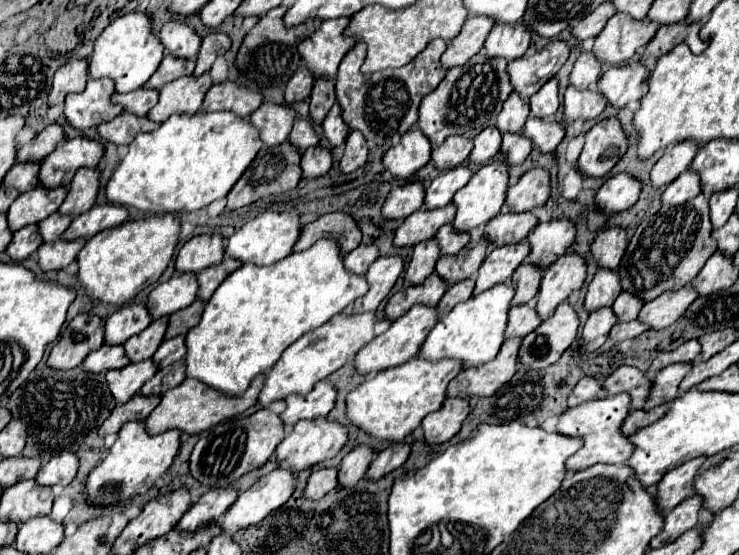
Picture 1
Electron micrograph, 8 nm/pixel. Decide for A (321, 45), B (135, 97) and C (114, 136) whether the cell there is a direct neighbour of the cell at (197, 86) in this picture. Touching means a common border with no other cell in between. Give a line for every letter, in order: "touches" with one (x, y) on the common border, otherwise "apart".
A: apart
B: touches (155, 103)
C: touches (152, 120)

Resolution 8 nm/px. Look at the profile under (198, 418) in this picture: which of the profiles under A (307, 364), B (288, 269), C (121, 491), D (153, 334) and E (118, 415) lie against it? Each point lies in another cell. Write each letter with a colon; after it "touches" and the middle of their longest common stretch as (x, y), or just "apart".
A: touches (261, 387)
B: touches (224, 392)
C: touches (161, 432)
D: apart
E: touches (154, 408)

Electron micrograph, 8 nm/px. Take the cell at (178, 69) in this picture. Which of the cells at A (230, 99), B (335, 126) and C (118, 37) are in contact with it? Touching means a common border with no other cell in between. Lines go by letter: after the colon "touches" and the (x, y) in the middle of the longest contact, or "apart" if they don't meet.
A: apart
B: apart
C: touches (156, 70)

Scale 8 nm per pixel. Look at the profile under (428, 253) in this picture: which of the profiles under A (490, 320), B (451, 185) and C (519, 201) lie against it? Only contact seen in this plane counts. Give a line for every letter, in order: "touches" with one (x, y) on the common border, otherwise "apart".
A: apart
B: apart
C: apart

